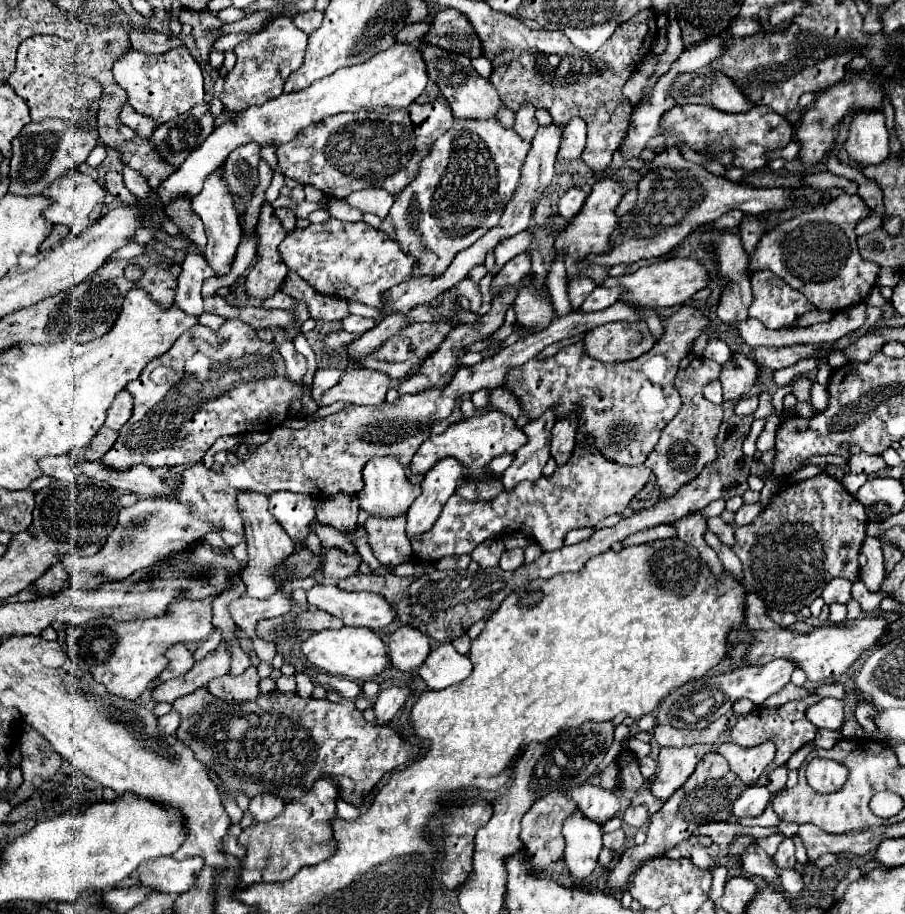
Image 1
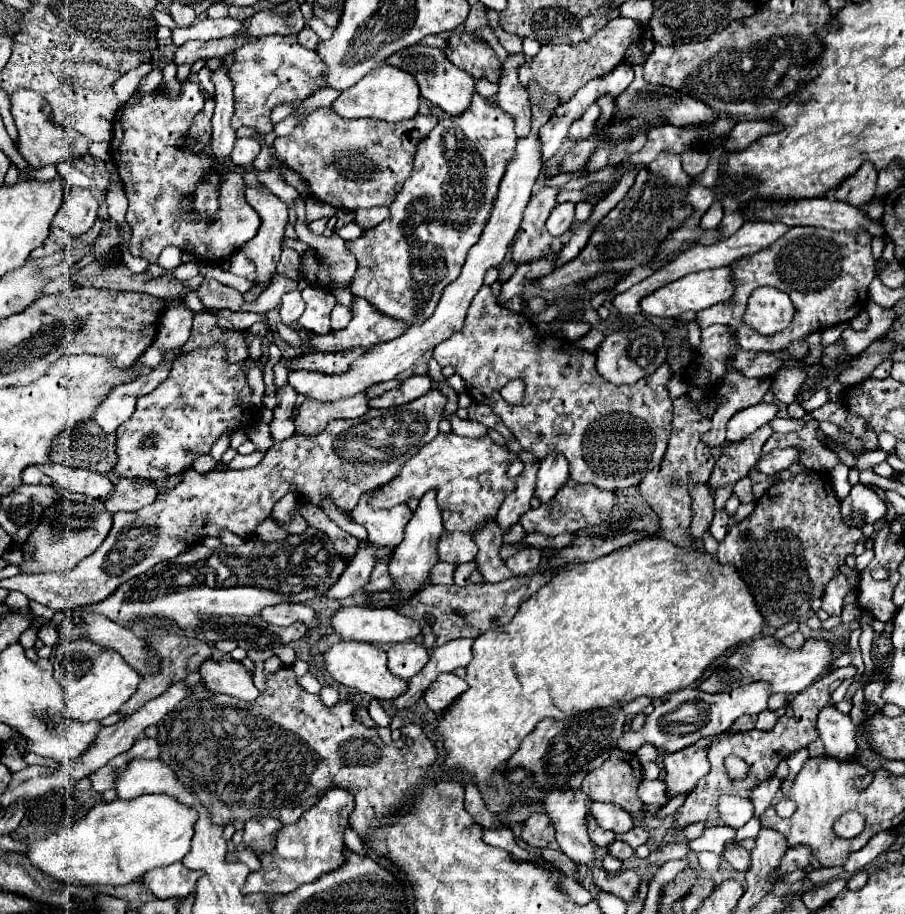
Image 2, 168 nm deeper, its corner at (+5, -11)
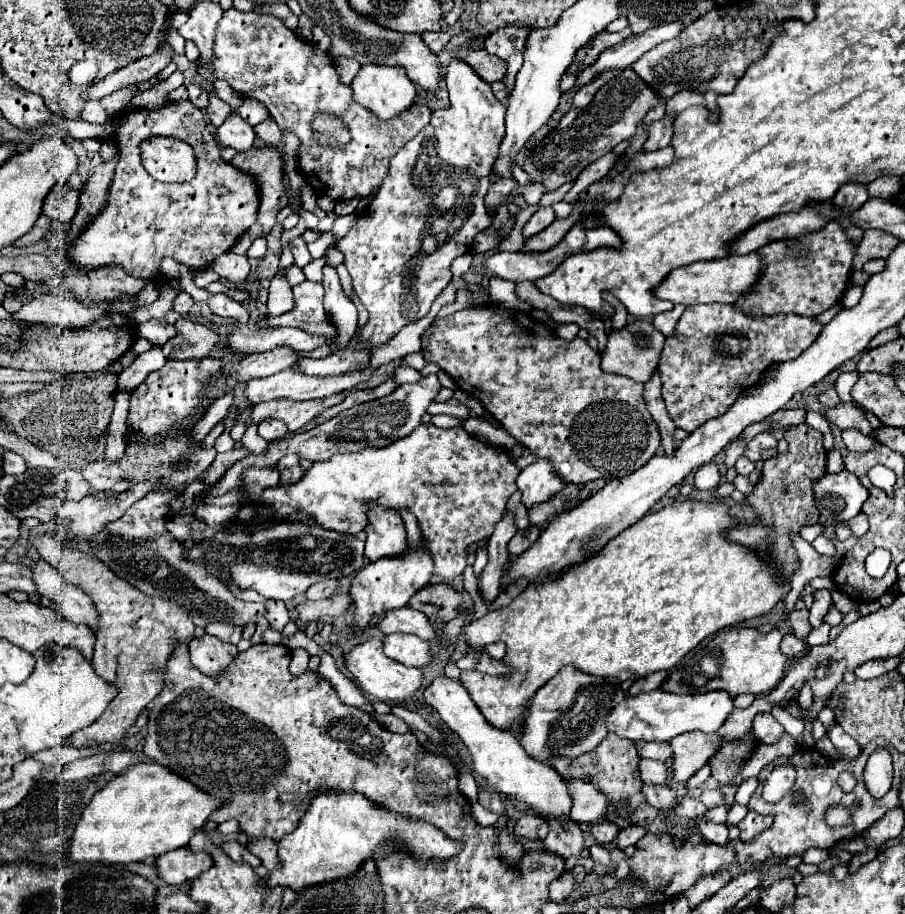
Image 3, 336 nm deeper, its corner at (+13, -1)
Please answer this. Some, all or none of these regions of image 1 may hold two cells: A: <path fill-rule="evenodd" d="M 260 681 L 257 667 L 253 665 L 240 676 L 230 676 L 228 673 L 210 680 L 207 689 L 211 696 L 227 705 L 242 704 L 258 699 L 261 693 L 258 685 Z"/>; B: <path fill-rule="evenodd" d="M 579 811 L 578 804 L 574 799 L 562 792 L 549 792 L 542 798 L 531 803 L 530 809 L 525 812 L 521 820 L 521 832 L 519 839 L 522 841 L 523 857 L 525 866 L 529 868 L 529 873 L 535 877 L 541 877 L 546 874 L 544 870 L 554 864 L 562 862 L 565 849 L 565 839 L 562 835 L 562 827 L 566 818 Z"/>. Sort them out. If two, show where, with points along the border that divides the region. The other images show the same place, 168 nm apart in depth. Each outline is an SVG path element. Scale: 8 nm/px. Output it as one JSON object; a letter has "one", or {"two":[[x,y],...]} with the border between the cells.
{"A":"one","B":"one"}

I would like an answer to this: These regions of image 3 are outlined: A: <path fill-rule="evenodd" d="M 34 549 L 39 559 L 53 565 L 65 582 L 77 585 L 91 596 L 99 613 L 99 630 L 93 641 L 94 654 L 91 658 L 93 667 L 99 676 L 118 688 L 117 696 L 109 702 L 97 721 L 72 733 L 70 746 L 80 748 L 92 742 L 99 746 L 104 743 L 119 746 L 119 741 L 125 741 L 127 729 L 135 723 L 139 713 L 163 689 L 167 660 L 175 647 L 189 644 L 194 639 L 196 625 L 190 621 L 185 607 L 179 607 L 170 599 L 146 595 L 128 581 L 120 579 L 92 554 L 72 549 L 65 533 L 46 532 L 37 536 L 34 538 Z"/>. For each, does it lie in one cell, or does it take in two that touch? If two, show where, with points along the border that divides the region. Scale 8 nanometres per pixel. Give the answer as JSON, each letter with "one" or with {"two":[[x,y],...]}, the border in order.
{"A":"one"}

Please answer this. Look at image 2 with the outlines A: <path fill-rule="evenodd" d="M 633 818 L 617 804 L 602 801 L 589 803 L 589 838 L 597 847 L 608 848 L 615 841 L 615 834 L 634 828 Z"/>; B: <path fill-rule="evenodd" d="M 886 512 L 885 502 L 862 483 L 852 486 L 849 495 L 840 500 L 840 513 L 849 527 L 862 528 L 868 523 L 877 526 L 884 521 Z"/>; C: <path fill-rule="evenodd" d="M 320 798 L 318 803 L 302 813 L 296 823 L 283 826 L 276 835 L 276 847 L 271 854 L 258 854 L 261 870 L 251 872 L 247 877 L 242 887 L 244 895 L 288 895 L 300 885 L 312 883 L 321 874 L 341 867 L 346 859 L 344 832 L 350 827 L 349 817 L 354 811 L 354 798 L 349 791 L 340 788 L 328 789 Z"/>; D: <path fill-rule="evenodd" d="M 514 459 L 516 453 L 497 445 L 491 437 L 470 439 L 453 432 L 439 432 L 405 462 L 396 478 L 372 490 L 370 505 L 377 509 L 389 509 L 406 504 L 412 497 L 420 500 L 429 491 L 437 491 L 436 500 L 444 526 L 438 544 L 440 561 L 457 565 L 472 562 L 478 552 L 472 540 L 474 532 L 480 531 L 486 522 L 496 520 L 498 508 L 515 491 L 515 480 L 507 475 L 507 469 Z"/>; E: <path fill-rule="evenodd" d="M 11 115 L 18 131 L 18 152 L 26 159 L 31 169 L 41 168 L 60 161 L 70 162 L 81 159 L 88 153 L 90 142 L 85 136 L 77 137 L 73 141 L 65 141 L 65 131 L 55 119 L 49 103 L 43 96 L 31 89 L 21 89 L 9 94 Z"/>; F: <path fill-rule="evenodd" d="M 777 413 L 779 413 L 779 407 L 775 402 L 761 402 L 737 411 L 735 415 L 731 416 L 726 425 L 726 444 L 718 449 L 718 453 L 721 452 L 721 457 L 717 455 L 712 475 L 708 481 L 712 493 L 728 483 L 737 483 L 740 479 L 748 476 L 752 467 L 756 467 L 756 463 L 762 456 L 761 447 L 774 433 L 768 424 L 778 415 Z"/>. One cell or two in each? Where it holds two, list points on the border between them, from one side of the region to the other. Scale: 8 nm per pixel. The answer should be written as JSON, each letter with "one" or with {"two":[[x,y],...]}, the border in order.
{"A":{"two":[[589,812],[600,826],[616,833]]},"B":"one","C":"one","D":{"two":[[444,531],[461,530],[471,536]]},"E":"one","F":{"two":[[767,424],[757,428],[739,441],[726,442]]}}

